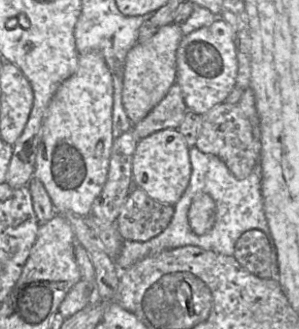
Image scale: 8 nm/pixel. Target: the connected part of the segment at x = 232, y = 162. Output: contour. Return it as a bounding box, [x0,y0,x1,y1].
[195,87,261,180]

